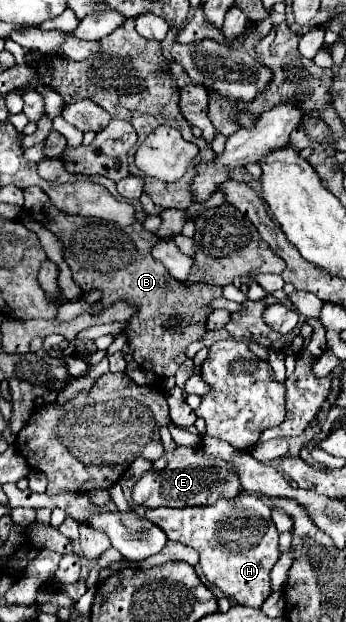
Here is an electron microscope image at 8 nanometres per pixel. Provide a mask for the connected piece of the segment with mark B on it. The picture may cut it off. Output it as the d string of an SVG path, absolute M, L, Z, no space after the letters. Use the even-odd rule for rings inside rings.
M38 186L24 188L24 210L60 238L60 242L64 244L64 260L72 270L74 282L84 292L98 288L104 292L106 298L110 298L110 304L124 298L132 300L138 306L138 312L128 320L128 328L124 330L130 336L134 360L140 364L142 370L154 372L164 378L174 376L184 362L184 352L188 344L206 334L206 316L210 314L208 304L214 298L222 296L222 288L206 284L186 288L182 286L182 282L174 280L166 272L166 268L150 256L150 248L158 238L142 228L140 214L136 214L136 224L130 224L126 228L96 218L66 216L50 206L48 196ZM170 316L180 316L180 324L164 328L164 320Z

